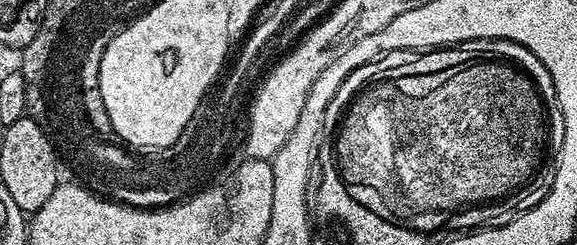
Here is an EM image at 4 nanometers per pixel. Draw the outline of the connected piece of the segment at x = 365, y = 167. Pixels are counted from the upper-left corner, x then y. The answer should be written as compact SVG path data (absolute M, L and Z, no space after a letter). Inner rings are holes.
M444 46L438 50L424 51L418 57L419 64L444 64L435 76L407 76L407 80L397 80L392 74L380 84L367 88L347 108L343 121L337 125L337 166L341 166L343 177L351 184L351 192L367 204L367 208L375 208L375 212L383 212L383 216L391 216L391 220L407 220L415 224L415 228L435 228L447 212L455 212L455 208L463 208L463 204L475 204L475 200L491 200L495 208L503 204L503 196L511 196L511 192L523 192L534 182L538 174L535 163L543 160L539 155L542 147L542 121L539 118L539 103L535 92L523 80L523 72L515 72L515 68L507 68L507 64L491 64L487 55L479 56L481 50L467 50L464 46ZM415 116L435 116L435 140L415 140Z

